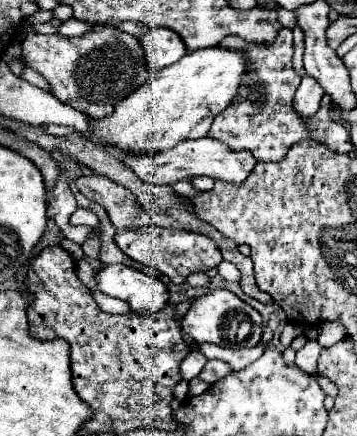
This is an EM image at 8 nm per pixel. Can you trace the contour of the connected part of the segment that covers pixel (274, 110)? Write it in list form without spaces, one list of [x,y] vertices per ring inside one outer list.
[[[281,29],[273,43],[248,43],[237,35],[221,41],[223,47],[239,47],[243,51],[257,51],[251,61],[251,71],[243,77],[243,87],[239,89],[239,99],[227,107],[227,111],[215,117],[209,129],[209,137],[223,141],[231,149],[247,149],[257,161],[279,161],[287,155],[293,143],[309,139],[305,129],[305,119],[293,109],[293,95],[301,83],[301,77],[291,67],[293,57],[293,33],[291,29]]]

